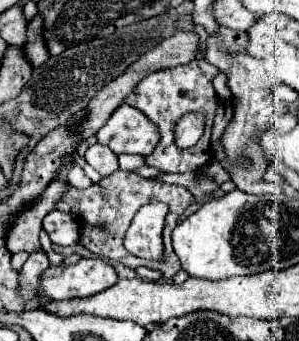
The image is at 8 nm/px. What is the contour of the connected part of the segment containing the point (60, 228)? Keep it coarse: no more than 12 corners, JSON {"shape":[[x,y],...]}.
{"shape":[[53,211],[43,229],[55,245],[77,245],[75,215]]}

